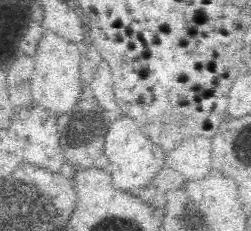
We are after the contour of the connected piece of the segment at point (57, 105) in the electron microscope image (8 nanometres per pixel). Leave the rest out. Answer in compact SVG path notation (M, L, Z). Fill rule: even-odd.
M47 30L37 42L35 56L35 82L33 82L33 98L49 110L63 112L69 110L75 102L82 98L83 76L81 69L81 44L66 39L57 31Z

